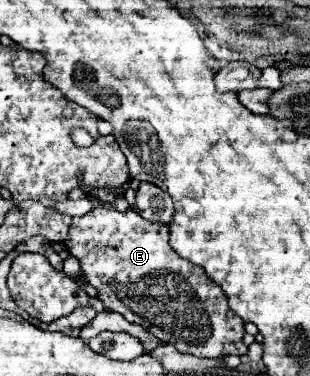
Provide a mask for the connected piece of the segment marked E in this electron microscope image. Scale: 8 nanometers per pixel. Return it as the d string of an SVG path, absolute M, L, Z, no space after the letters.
M96 208L92 210L90 214L82 216L82 218L74 218L72 224L70 224L70 230L68 230L68 238L64 240L64 246L66 250L70 252L70 256L74 256L80 266L82 266L82 272L84 272L84 278L100 290L100 300L104 302L104 306L112 312L120 312L126 320L130 322L136 322L136 324L142 324L144 328L148 328L154 336L158 336L160 340L166 340L168 344L176 346L180 352L186 352L186 354L192 354L192 356L198 356L198 358L224 358L224 356L246 356L248 348L244 346L242 342L242 336L244 336L244 322L228 308L228 300L226 300L226 294L220 286L216 286L204 272L204 268L200 266L194 266L190 264L188 260L184 260L182 256L178 256L170 244L168 244L168 224L156 224L156 222L148 222L144 220L138 212L134 212L132 208L128 212L116 212L116 210L108 210L108 208Z

